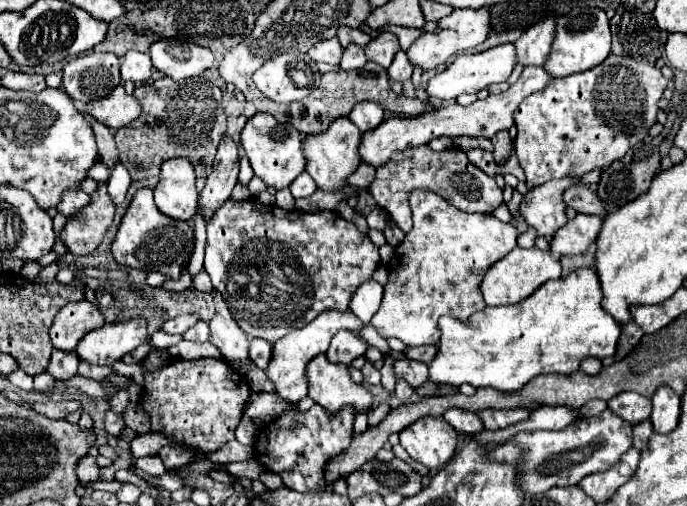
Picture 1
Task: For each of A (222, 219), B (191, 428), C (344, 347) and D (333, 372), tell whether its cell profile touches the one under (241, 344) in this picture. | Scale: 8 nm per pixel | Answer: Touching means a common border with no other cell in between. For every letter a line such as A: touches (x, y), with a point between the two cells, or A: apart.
A: touches (231, 312)
B: touches (233, 365)
C: apart
D: apart

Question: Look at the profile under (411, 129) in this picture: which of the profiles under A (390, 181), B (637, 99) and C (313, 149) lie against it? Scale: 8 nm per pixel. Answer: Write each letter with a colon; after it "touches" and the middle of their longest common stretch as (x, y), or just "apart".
A: touches (401, 151)
B: touches (527, 96)
C: touches (359, 148)

